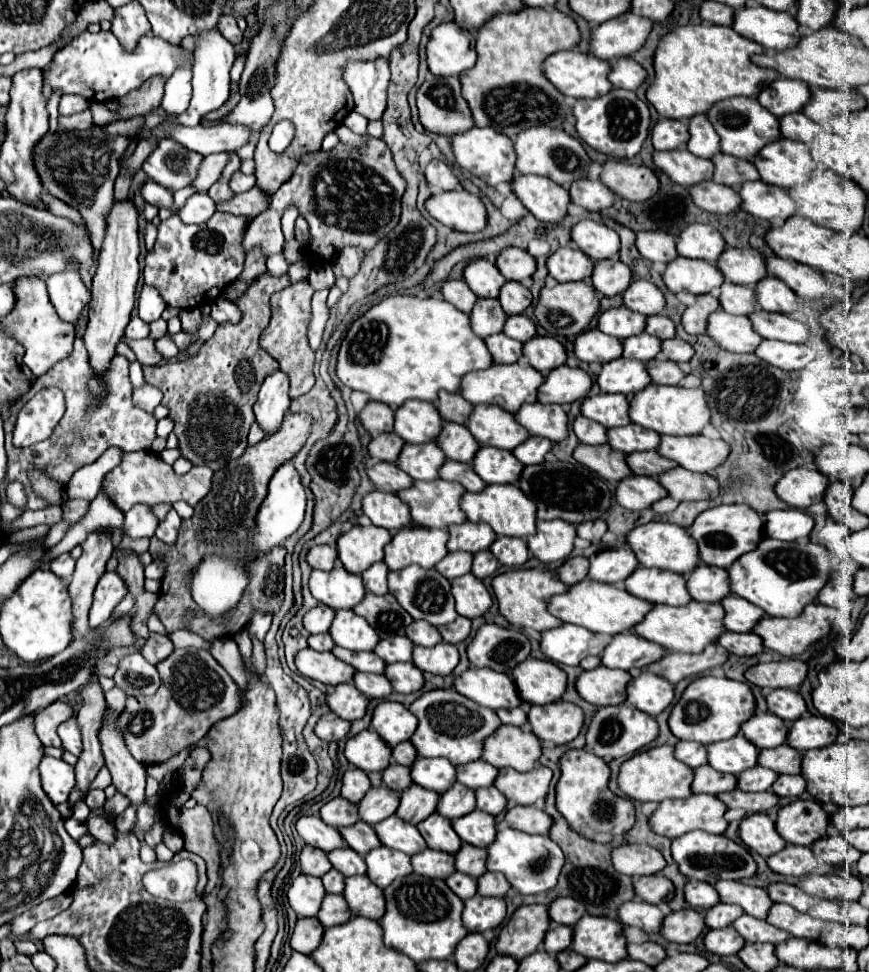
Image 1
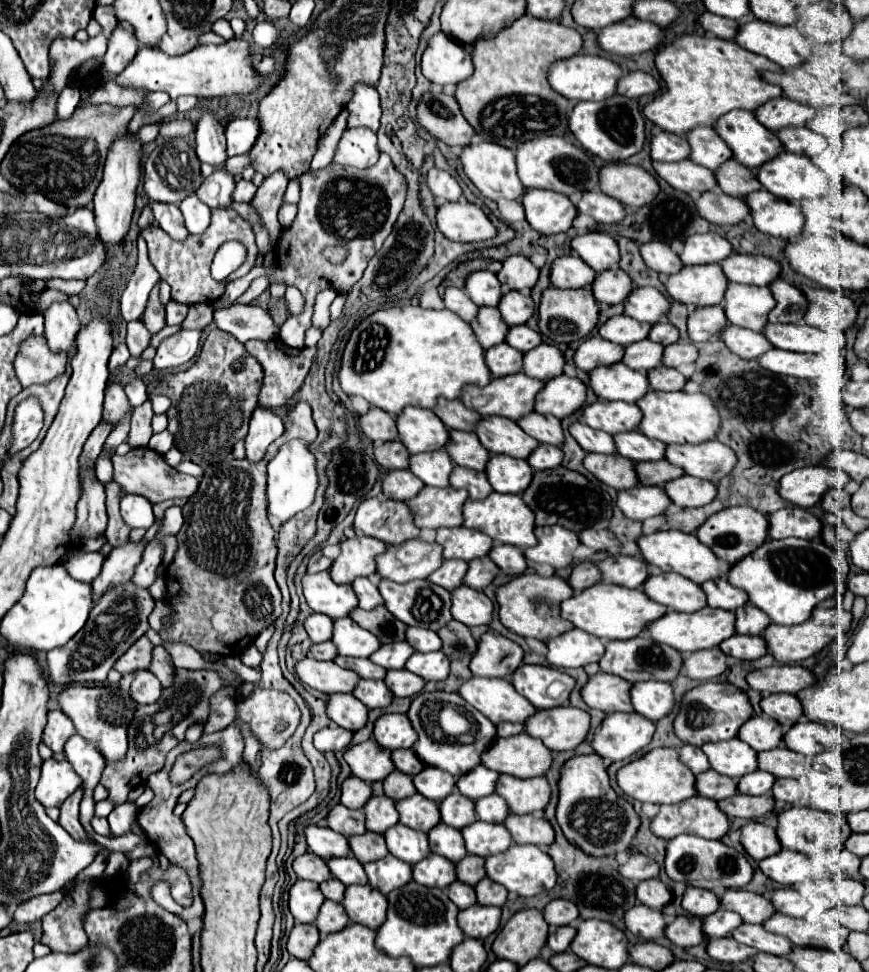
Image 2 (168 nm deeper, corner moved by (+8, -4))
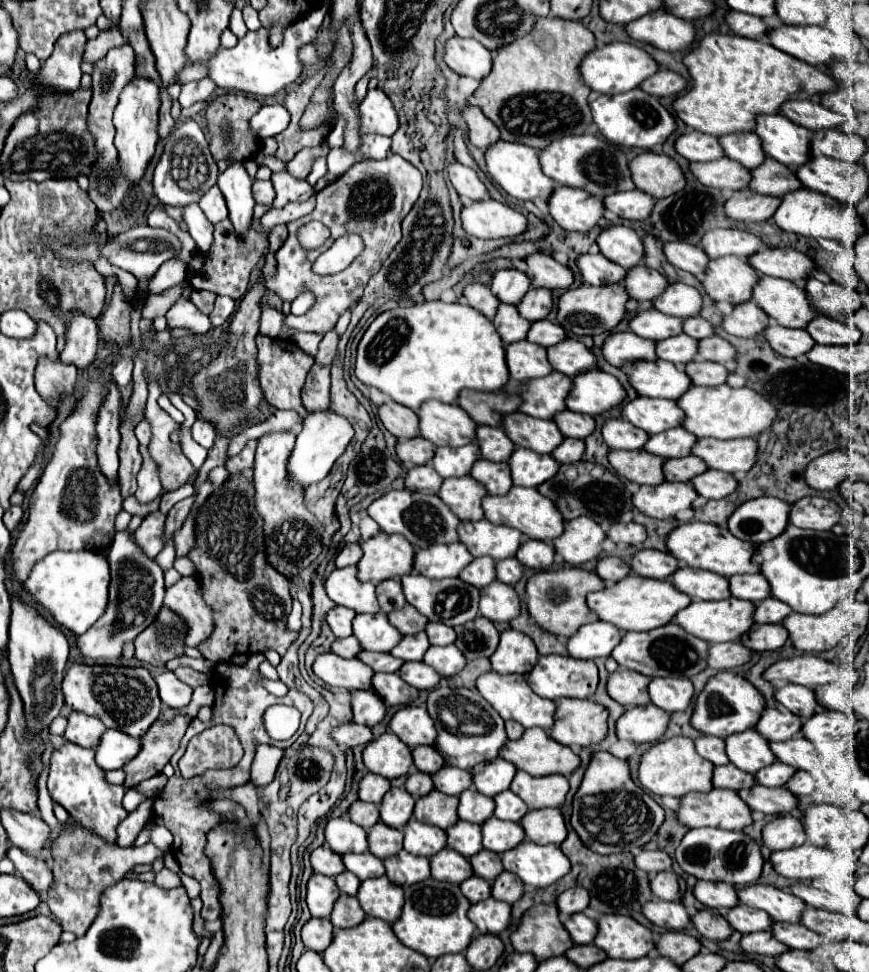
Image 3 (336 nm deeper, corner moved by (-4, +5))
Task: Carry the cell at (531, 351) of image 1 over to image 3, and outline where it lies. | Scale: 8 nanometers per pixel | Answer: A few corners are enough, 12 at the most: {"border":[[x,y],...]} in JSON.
{"border":[[575,339],[547,347],[553,369],[577,375],[595,369],[593,353]]}

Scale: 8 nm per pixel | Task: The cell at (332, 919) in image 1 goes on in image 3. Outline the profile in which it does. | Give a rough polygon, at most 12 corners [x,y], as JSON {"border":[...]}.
{"border":[[341,893],[331,923],[335,929],[355,927],[365,913],[355,897]]}

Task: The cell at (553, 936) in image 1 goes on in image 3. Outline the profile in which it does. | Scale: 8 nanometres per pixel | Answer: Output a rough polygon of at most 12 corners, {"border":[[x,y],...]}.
{"border":[[583,913],[561,915],[573,943],[591,943],[597,923]]}

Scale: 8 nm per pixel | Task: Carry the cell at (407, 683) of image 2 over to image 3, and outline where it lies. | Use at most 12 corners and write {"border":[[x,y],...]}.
{"border":[[423,661],[403,663],[399,675],[415,689],[433,689],[439,673]]}

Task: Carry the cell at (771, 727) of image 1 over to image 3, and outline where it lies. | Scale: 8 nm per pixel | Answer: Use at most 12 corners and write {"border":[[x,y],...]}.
{"border":[[767,707],[755,731],[767,741],[787,741],[801,719]]}

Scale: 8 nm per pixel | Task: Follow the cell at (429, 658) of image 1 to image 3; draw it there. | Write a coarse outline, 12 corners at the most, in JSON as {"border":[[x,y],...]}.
{"border":[[455,645],[431,647],[423,661],[441,677],[465,667]]}

